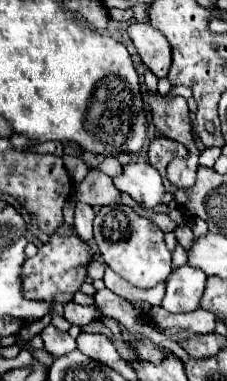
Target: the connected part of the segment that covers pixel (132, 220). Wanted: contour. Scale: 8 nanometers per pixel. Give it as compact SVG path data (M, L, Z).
M102 207L94 219L94 241L106 265L116 271L120 277L130 281L134 287L150 289L170 275L172 253L164 243L164 233L160 227L150 223L144 217L138 217L130 207Z

